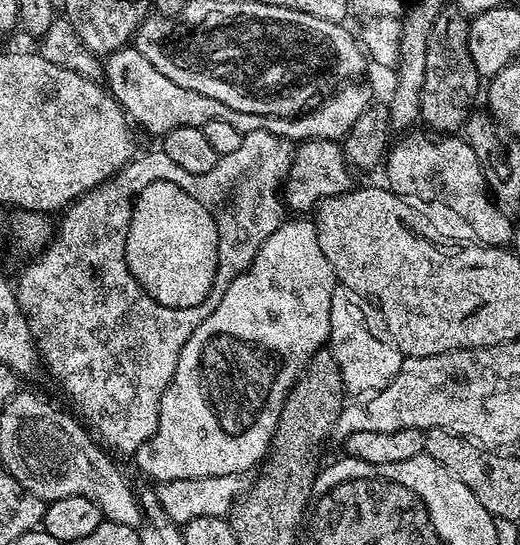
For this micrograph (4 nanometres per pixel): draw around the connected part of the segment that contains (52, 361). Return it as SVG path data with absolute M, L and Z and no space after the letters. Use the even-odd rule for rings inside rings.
M256 130L245 133L237 150L220 156L218 165L208 170L208 174L188 174L188 170L176 166L176 162L172 162L172 158L168 158L168 154L161 150L154 150L147 156L139 155L65 209L66 217L62 225L57 225L50 243L31 259L34 261L16 280L20 310L27 319L41 363L44 368L46 364L47 370L58 379L59 386L78 403L77 411L81 419L88 422L97 439L107 449L137 453L138 447L157 432L160 398L172 382L178 356L188 338L192 338L204 318L208 318L208 314L220 306L224 290L228 290L230 283L254 261L260 246L264 246L266 239L284 222L284 197L281 191L290 174L294 150L295 145L291 141L281 140L276 134L267 134L265 130ZM156 178L172 182L196 198L211 212L219 228L218 269L214 284L204 302L190 309L172 309L154 301L129 272L125 260L125 240L128 238L134 200Z

